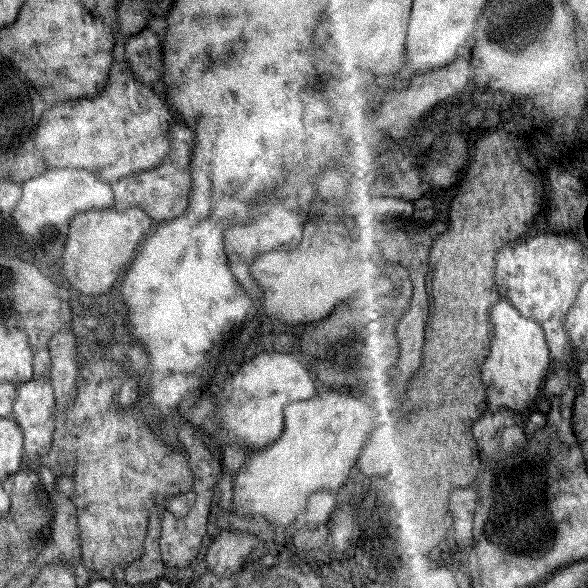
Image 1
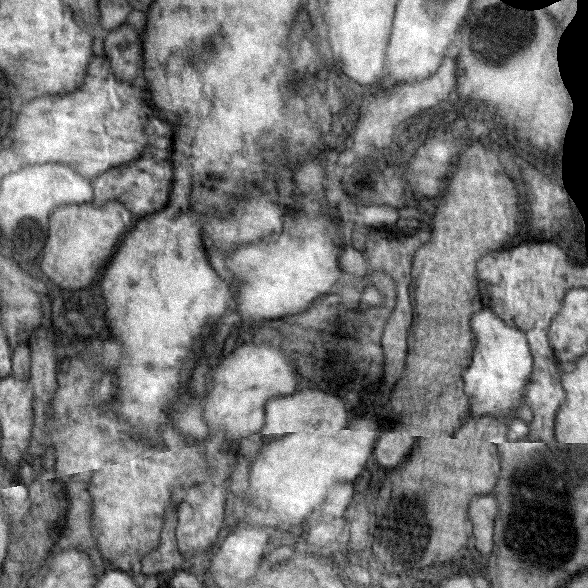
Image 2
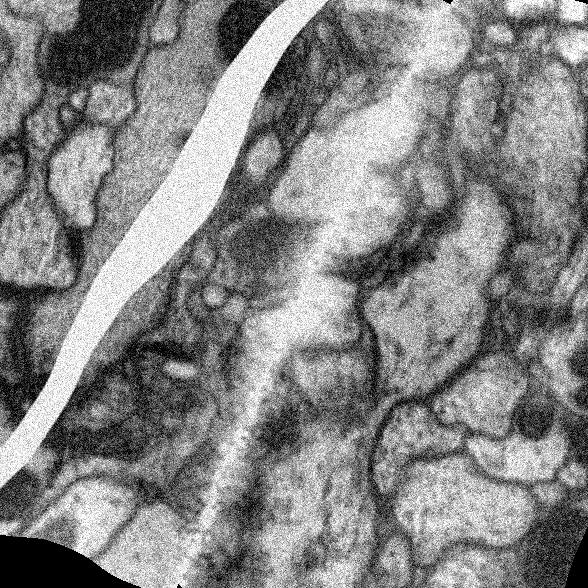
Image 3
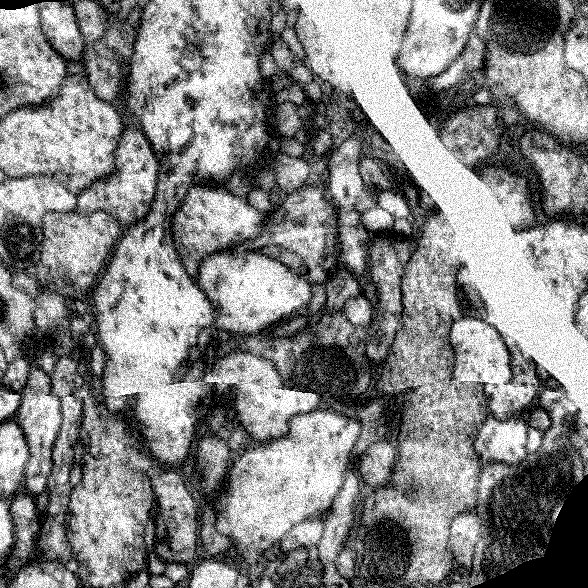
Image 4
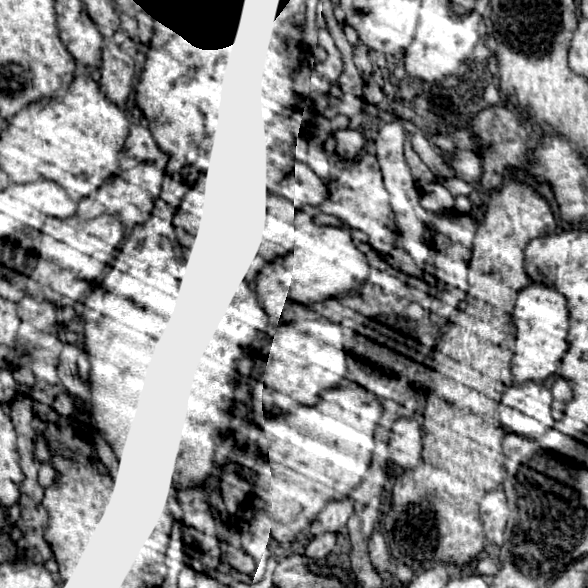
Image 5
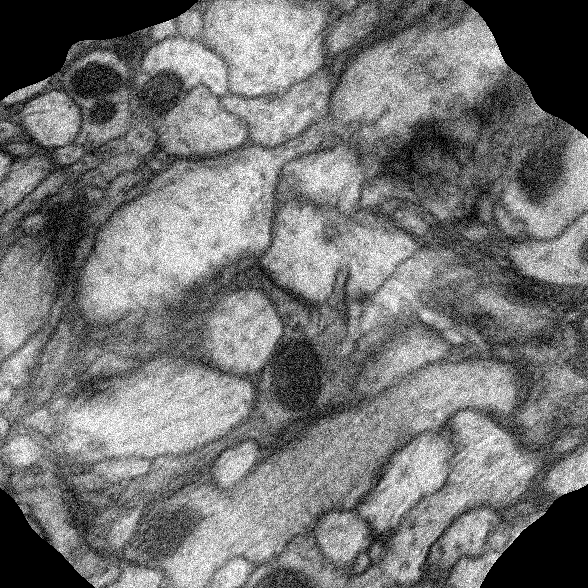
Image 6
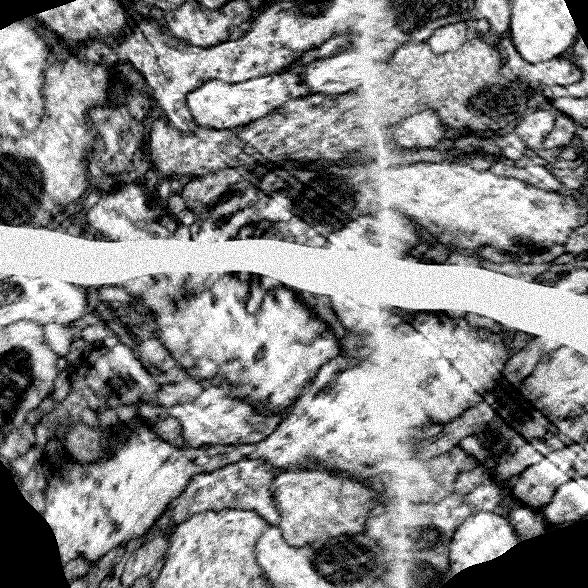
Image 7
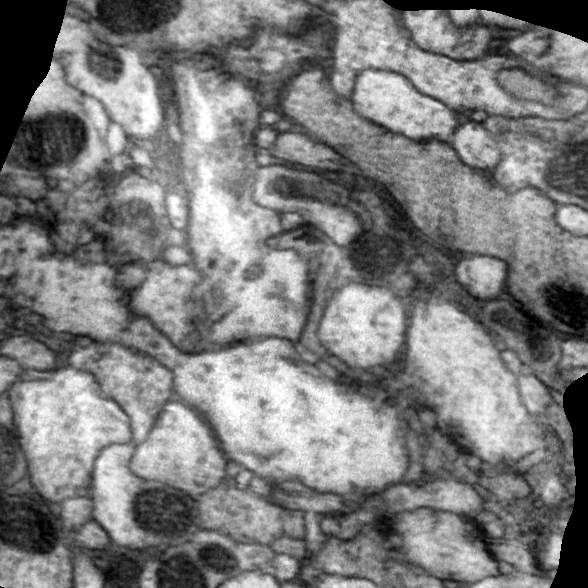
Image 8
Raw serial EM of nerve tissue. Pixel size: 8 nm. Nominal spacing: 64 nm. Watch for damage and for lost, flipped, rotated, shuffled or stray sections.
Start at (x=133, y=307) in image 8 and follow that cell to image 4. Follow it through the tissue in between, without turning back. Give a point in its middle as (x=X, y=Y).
(x=208, y=221)

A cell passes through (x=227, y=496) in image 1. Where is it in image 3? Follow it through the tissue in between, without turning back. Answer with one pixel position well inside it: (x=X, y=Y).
(x=428, y=144)

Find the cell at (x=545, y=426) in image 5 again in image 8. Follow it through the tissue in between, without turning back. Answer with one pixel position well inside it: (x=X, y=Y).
(x=474, y=146)

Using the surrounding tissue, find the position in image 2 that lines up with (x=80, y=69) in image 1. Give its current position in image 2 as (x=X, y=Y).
(x=59, y=63)

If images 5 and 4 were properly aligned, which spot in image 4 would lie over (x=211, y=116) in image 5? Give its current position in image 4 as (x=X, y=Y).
(x=202, y=115)

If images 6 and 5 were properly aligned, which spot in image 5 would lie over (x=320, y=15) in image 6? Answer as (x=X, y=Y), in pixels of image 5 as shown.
(x=85, y=87)

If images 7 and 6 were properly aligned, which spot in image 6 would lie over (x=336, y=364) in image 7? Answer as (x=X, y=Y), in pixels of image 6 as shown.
(x=257, y=249)

